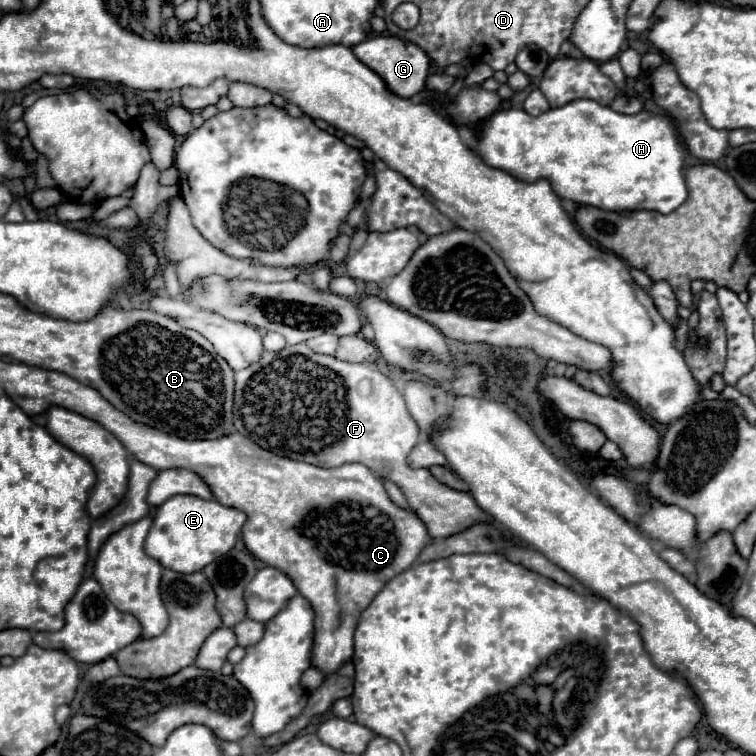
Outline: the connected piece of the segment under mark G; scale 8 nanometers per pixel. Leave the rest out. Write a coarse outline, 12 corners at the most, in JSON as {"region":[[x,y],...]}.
{"region":[[397,36],[367,38],[353,52],[397,96],[425,88],[429,58]]}

